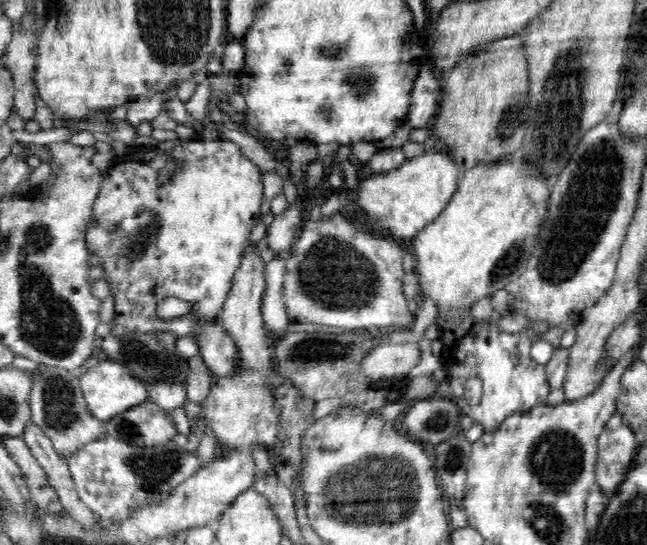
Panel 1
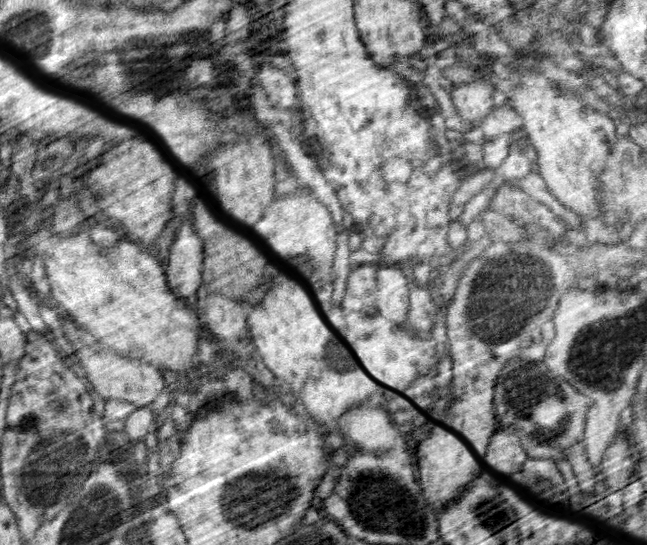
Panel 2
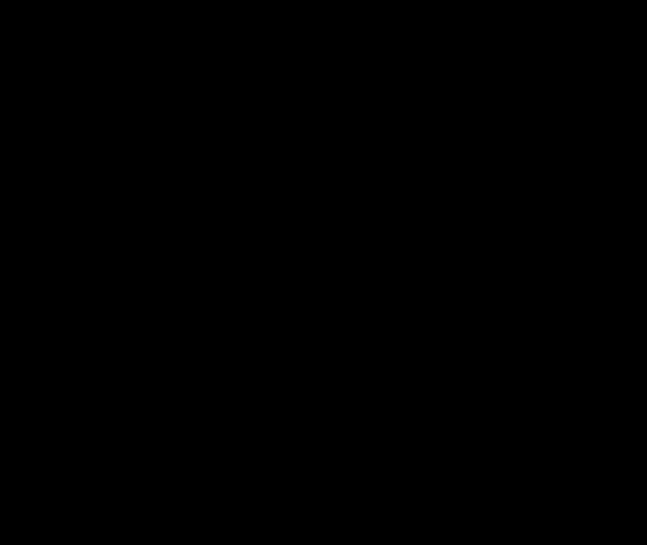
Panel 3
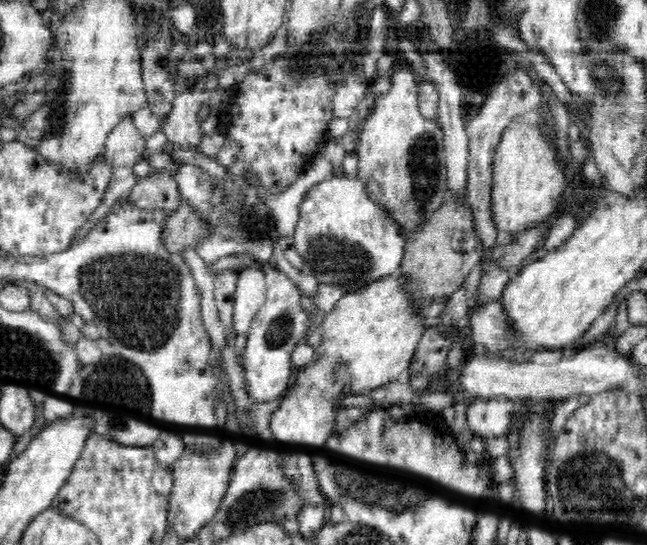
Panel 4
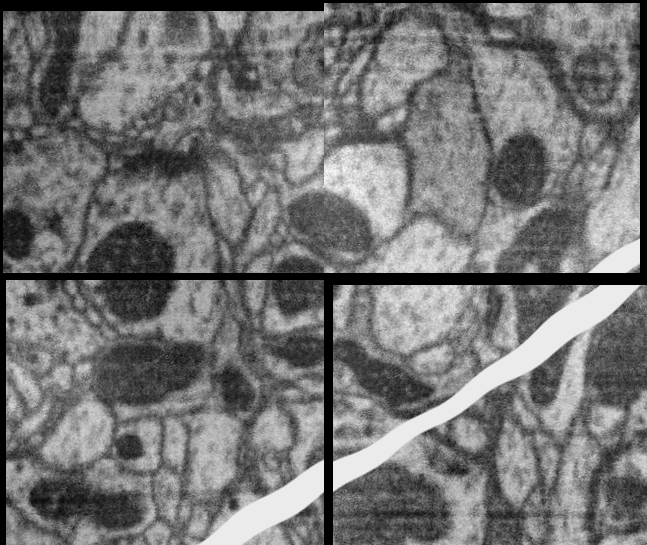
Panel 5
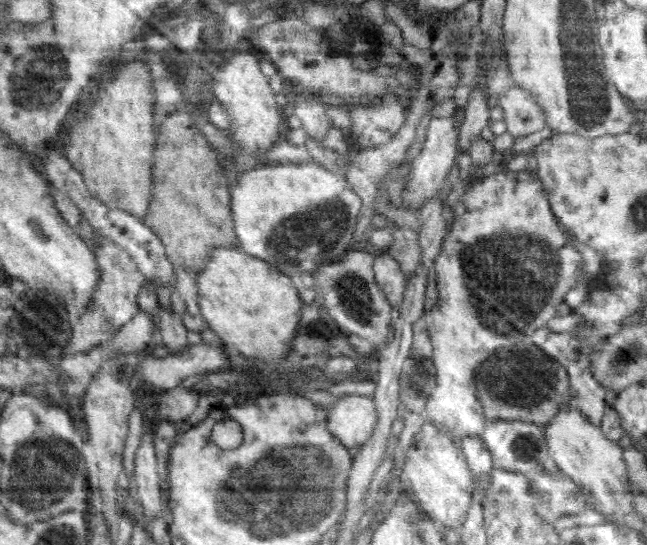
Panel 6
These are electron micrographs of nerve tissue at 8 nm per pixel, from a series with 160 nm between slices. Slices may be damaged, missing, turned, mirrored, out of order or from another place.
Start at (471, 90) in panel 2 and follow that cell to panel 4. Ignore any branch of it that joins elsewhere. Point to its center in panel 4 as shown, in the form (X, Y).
(181, 127)

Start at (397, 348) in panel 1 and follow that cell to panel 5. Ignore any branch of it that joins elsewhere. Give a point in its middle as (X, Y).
(438, 359)

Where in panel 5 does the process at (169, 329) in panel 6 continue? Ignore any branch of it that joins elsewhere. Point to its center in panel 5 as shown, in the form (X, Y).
(347, 360)

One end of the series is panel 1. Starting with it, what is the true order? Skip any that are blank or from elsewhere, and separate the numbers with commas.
1, 5, 6, 4, 2

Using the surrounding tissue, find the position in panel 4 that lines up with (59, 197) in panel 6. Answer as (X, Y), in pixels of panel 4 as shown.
(586, 203)

